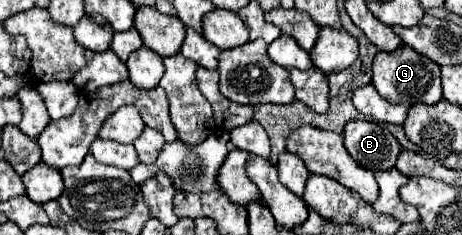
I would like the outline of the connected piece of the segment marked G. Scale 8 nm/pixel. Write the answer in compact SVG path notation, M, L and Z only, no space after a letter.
M401 44L393 52L377 52L373 60L373 86L393 104L437 104L441 96L441 70L429 58Z

